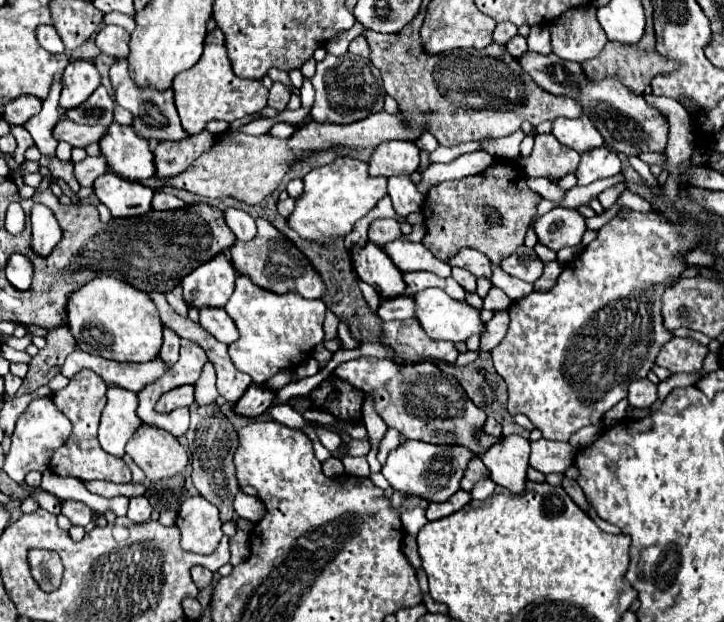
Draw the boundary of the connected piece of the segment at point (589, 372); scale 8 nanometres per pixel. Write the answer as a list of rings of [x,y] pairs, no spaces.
[[[629,210],[629,214],[625,218],[621,218],[619,214],[613,216],[607,224],[603,224],[597,232],[597,238],[571,262],[567,262],[563,266],[563,272],[557,280],[557,284],[547,290],[547,292],[531,292],[529,296],[513,302],[509,306],[509,330],[507,336],[501,340],[499,346],[495,346],[491,350],[491,358],[493,358],[493,366],[495,372],[507,382],[507,392],[509,392],[509,400],[507,400],[507,410],[515,416],[515,414],[525,414],[537,430],[543,432],[545,440],[559,440],[559,442],[569,442],[569,438],[583,426],[589,424],[599,424],[599,420],[603,418],[603,414],[613,408],[619,400],[623,400],[627,396],[627,386],[633,380],[645,378],[647,372],[651,370],[651,366],[655,364],[655,358],[659,354],[659,348],[669,342],[673,338],[673,332],[665,328],[663,320],[661,320],[661,296],[665,292],[665,288],[669,288],[669,284],[675,284],[681,274],[687,270],[687,260],[685,254],[695,250],[697,246],[707,242],[707,234],[701,226],[701,220],[697,216],[689,216],[683,210],[677,212],[677,222],[675,220],[663,220],[661,214],[657,210],[651,210],[649,214],[637,212],[637,210]]]

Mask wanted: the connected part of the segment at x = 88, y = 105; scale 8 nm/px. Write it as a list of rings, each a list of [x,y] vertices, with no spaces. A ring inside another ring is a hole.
[[[99,86],[89,100],[85,100],[85,104],[79,104],[77,108],[71,110],[63,110],[63,116],[67,116],[69,120],[77,122],[77,124],[101,124],[101,126],[109,126],[113,122],[113,98],[109,96],[105,86]]]

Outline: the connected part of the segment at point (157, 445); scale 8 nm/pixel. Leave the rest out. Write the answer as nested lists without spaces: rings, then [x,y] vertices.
[[[145,424],[135,430],[127,442],[127,454],[145,472],[149,480],[163,480],[179,474],[187,462],[187,450],[169,432],[155,424]]]

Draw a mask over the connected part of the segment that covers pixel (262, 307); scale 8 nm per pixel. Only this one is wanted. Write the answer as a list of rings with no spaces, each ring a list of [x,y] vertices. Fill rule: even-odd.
[[[237,276],[235,292],[225,304],[225,312],[233,318],[241,334],[241,338],[229,346],[229,356],[255,384],[263,384],[277,372],[301,364],[323,340],[325,304],[321,300],[307,300],[297,294],[279,296],[255,286],[247,276]]]

